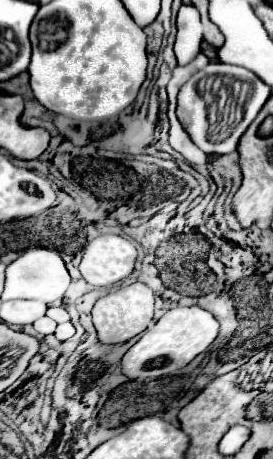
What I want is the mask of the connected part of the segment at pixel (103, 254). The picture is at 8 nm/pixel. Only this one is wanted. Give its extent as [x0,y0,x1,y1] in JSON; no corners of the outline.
[80,235,136,287]

